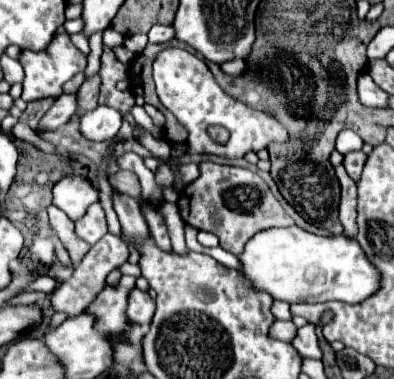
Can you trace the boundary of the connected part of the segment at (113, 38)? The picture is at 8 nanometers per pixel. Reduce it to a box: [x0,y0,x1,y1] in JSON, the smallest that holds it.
[103,29,123,49]

